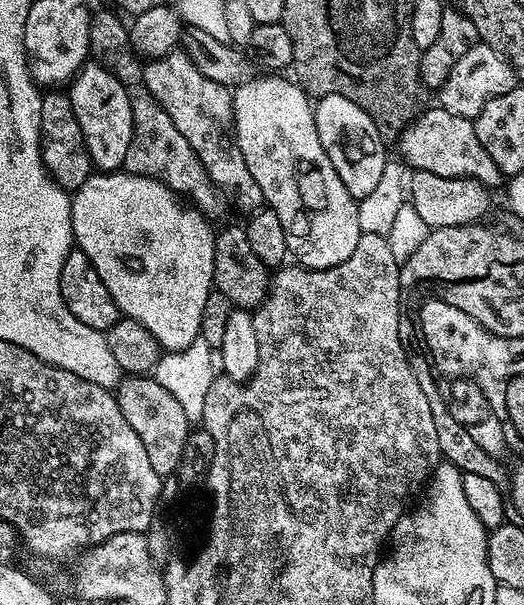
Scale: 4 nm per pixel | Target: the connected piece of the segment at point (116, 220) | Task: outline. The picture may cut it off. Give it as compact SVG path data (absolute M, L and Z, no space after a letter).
M128 171L98 172L73 193L72 230L77 251L88 254L96 274L108 286L125 319L135 320L156 338L166 352L179 352L199 339L202 315L214 288L215 229L193 206L187 206L168 186L147 176L133 176Z

